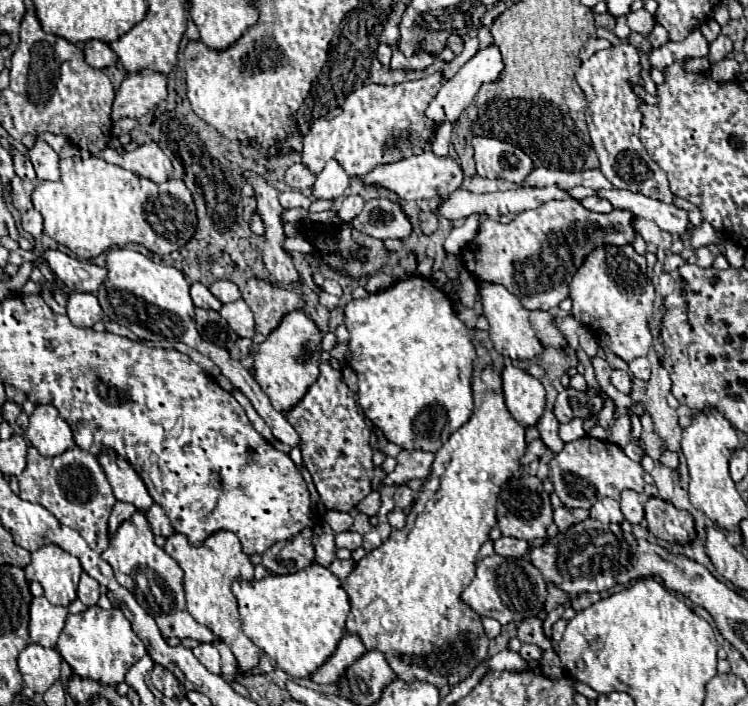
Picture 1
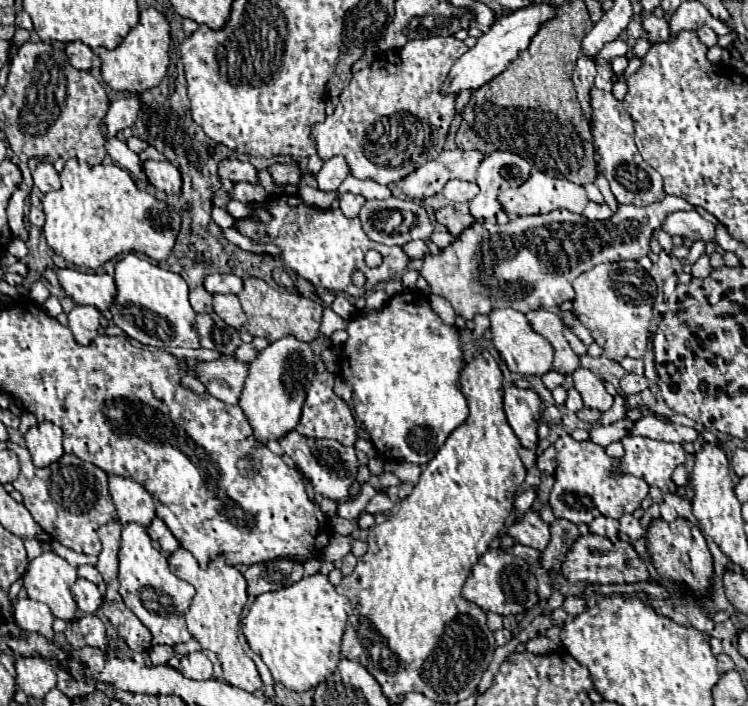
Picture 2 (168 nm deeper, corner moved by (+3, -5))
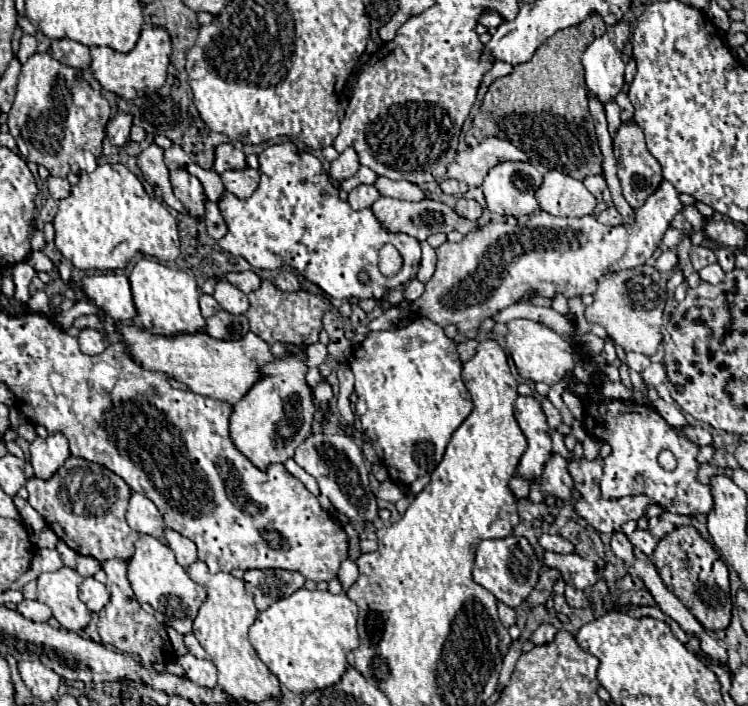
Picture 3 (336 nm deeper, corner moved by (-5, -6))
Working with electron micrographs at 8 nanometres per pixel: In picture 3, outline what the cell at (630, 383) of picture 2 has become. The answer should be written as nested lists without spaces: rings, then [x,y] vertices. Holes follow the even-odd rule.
[[[650,364],[650,366],[642,372],[642,378],[644,378],[644,382],[646,382],[650,388],[662,384],[662,382],[666,380],[666,368],[664,368],[664,364]]]

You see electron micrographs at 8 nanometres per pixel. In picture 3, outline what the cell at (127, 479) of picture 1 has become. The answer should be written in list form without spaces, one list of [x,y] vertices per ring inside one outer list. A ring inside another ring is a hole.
[[[132,492],[126,520],[128,520],[130,528],[136,530],[138,534],[148,534],[154,538],[160,538],[164,534],[164,528],[166,528],[154,502],[138,492]]]

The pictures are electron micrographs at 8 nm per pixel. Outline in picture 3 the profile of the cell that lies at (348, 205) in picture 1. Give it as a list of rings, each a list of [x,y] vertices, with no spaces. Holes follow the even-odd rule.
[[[360,184],[348,194],[348,204],[354,210],[362,210],[362,208],[370,208],[378,198],[380,198],[380,192],[376,190],[376,186]]]

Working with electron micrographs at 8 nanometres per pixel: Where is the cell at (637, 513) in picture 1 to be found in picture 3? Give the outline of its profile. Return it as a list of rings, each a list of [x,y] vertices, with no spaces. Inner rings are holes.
[[[634,530],[634,532],[628,536],[628,540],[632,542],[632,546],[634,546],[636,550],[644,552],[646,556],[652,556],[652,552],[654,552],[654,548],[656,548],[656,544],[658,544],[658,542],[650,536],[648,530]]]

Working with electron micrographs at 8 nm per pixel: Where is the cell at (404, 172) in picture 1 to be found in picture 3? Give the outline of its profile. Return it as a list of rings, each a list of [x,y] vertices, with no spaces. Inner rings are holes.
[[[492,136],[482,140],[476,148],[468,148],[460,152],[460,156],[448,166],[446,178],[462,180],[470,186],[480,186],[488,170],[506,160],[528,162],[530,156],[522,152],[518,146],[510,144],[508,140]]]

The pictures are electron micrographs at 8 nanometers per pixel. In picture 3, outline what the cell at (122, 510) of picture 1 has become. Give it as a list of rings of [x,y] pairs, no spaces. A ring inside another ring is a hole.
[[[106,560],[102,564],[108,580],[106,580],[106,588],[110,592],[110,602],[106,608],[102,608],[98,612],[98,632],[102,638],[102,644],[112,644],[116,646],[120,652],[128,652],[128,654],[138,654],[140,662],[150,668],[152,664],[160,662],[160,664],[168,664],[172,660],[176,660],[172,642],[168,638],[168,632],[162,628],[162,624],[148,614],[146,610],[140,608],[130,582],[126,578],[126,562],[124,560]]]

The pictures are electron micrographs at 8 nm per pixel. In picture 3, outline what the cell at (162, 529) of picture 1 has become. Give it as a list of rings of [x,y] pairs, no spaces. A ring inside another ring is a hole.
[[[166,528],[166,540],[168,540],[170,548],[174,550],[176,560],[178,560],[180,566],[188,568],[190,564],[194,564],[198,560],[198,556],[196,556],[196,544],[190,538],[186,538],[186,536]]]

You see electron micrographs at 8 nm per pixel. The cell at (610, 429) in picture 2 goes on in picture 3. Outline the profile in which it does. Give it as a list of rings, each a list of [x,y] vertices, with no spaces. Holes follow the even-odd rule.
[[[588,436],[588,438],[584,440],[582,448],[584,448],[584,458],[586,458],[586,460],[596,460],[596,458],[598,458],[598,450],[600,450],[600,442]]]

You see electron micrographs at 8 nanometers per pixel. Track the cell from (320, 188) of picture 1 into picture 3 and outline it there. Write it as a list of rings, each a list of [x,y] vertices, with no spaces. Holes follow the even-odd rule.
[[[350,146],[350,148],[346,148],[346,150],[332,162],[332,166],[330,166],[330,176],[332,176],[334,180],[342,182],[342,180],[354,176],[354,174],[358,172],[358,168],[360,168],[358,154],[356,154],[356,150]]]

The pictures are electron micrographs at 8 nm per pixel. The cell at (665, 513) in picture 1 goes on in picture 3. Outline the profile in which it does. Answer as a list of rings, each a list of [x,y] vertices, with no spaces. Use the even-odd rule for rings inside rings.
[[[692,526],[676,528],[674,532],[670,532],[658,542],[652,554],[652,560],[668,590],[674,592],[684,602],[684,606],[694,614],[694,618],[706,630],[716,632],[716,630],[728,628],[730,616],[732,616],[728,568],[720,560],[712,544],[708,544],[698,530],[694,530]]]

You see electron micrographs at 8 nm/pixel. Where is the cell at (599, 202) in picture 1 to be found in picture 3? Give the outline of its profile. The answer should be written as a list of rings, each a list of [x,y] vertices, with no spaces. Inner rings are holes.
[[[614,206],[606,208],[606,210],[598,216],[598,220],[600,220],[602,224],[606,224],[606,226],[620,226],[620,224],[622,224],[622,216],[618,214],[618,210],[616,210]]]

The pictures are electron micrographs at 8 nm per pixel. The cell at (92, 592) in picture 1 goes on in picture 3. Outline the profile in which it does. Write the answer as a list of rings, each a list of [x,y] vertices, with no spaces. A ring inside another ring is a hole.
[[[86,578],[80,586],[80,600],[92,610],[92,612],[100,612],[106,604],[108,604],[108,590],[104,584],[100,584],[94,578]]]

